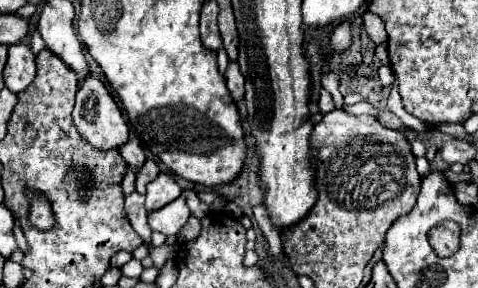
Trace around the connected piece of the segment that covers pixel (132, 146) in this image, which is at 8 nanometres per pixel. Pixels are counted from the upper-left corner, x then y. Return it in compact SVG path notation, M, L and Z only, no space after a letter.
M131 132L129 136L129 142L119 146L119 154L125 158L125 162L131 166L131 168L141 168L143 162L145 162L145 152L143 152L143 146L141 146L141 140Z

